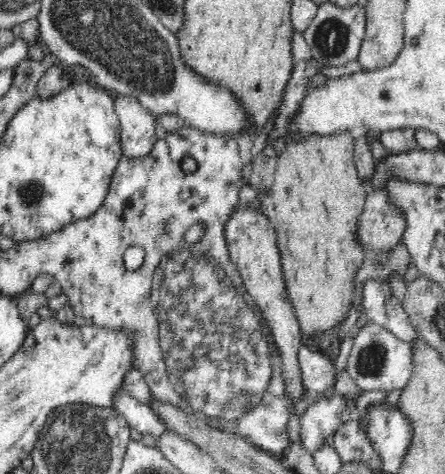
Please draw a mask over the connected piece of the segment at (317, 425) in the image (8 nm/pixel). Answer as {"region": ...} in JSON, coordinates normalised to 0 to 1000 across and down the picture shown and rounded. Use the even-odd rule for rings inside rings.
{"region":[[[753,823],[726,844],[706,848],[676,876],[674,932],[685,949],[706,958],[735,937],[735,924],[748,920],[764,899],[782,888],[802,886],[822,857],[840,852],[836,840],[867,835],[863,827],[813,827],[800,844],[753,833]]]}

